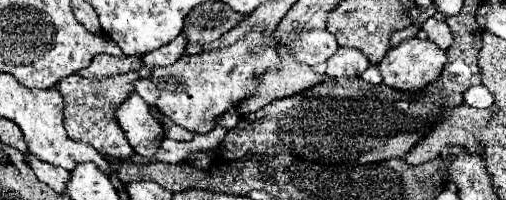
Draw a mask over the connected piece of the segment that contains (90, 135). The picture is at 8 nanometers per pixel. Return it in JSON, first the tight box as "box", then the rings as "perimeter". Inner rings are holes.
{"box":[59,66,151,158],"perimeter":[[[147,66],[139,68],[137,72],[127,72],[127,74],[117,74],[109,78],[83,78],[83,76],[69,76],[59,84],[59,92],[65,98],[65,130],[71,140],[87,142],[91,144],[99,154],[103,156],[117,156],[117,158],[129,158],[133,156],[133,148],[127,142],[115,112],[117,106],[121,106],[129,94],[135,90],[135,82],[141,78],[149,78],[151,70]]]}

